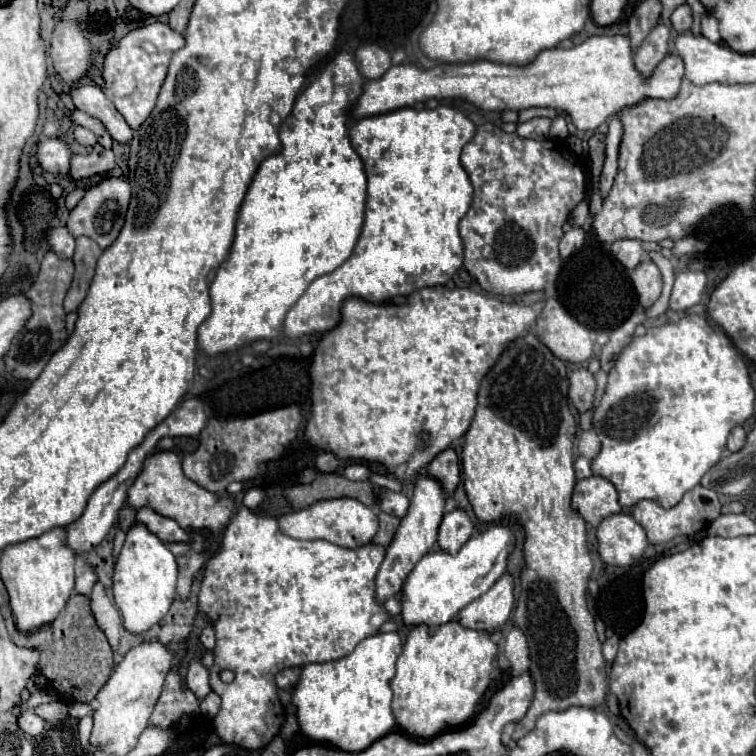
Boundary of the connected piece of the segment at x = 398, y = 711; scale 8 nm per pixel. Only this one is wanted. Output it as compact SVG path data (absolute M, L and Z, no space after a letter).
M458 621L442 625L432 635L426 625L412 627L390 683L394 691L392 711L398 725L412 737L430 739L450 727L466 723L490 685L490 673L496 661L498 645L486 631L466 629Z

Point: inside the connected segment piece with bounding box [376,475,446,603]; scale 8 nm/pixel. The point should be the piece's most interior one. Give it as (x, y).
(418, 531)

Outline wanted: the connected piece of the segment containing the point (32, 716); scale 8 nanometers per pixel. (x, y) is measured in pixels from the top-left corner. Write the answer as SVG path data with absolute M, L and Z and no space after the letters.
M24 711L22 715L20 715L20 719L18 719L18 725L20 725L20 729L24 731L24 733L28 733L28 735L32 735L32 737L36 737L36 735L40 735L42 731L44 731L44 719L42 717L38 717L34 711Z

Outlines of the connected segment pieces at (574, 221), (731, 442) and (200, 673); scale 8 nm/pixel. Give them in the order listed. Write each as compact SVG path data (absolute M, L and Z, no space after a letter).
M582 201L576 209L574 209L574 213L572 213L572 217L570 217L570 225L574 227L574 225L588 225L588 221L590 221L590 213L588 213L588 203L586 201Z
M736 427L728 437L728 451L738 453L738 449L742 449L744 443L746 443L746 431L744 427Z
M198 659L192 661L190 667L188 667L186 685L198 697L198 701L202 701L212 691L210 685L208 685L208 669L204 669L204 665Z

